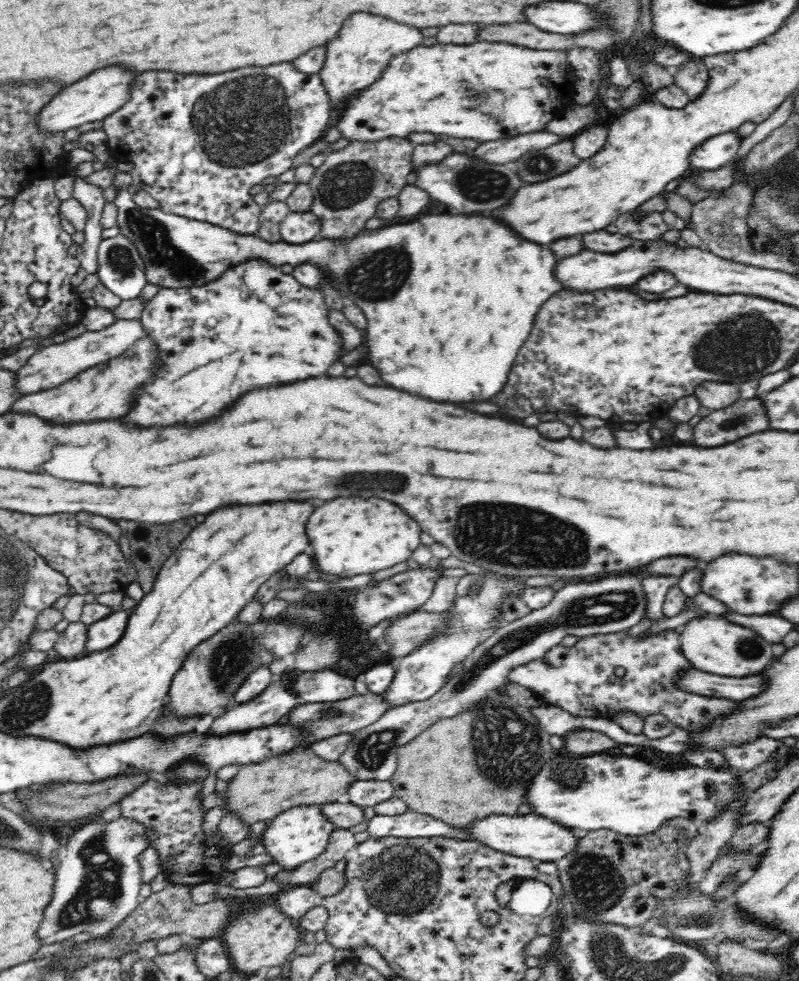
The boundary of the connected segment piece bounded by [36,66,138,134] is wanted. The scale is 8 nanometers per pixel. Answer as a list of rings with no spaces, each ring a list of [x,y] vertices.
[[[118,66],[102,68],[92,72],[69,87],[62,88],[36,116],[36,125],[42,133],[64,133],[70,128],[78,128],[86,122],[101,121],[109,114],[116,112],[129,99],[130,82],[138,74],[124,72]]]

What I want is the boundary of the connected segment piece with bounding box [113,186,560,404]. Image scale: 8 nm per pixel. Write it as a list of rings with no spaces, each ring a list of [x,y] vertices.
[[[115,188],[116,197],[113,203],[117,206],[118,216],[117,224],[120,227],[121,234],[132,242],[132,245],[139,252],[143,263],[144,275],[146,282],[157,286],[159,289],[177,289],[194,286],[204,286],[212,281],[218,280],[228,269],[233,266],[242,265],[248,261],[266,261],[268,265],[280,269],[285,264],[290,266],[300,266],[310,263],[316,267],[320,267],[325,279],[329,279],[339,292],[342,292],[346,302],[354,302],[358,308],[364,310],[366,320],[368,320],[368,358],[370,364],[380,372],[380,374],[388,374],[382,376],[390,386],[398,388],[398,390],[408,390],[414,392],[416,396],[422,398],[430,398],[436,402],[482,402],[492,398],[496,392],[500,392],[508,380],[508,372],[516,360],[516,354],[520,350],[520,346],[526,342],[534,318],[540,310],[540,306],[554,294],[560,290],[560,282],[554,278],[554,266],[556,266],[556,256],[554,252],[534,244],[534,242],[526,242],[524,238],[520,238],[512,228],[508,228],[504,222],[492,218],[492,216],[478,216],[478,214],[428,214],[422,216],[416,222],[410,224],[394,224],[384,226],[382,228],[374,228],[374,230],[363,230],[358,234],[354,234],[352,238],[321,238],[320,240],[312,240],[304,244],[294,245],[288,241],[266,242],[264,239],[258,238],[255,234],[238,234],[233,230],[228,230],[222,226],[216,226],[209,222],[200,222],[186,217],[179,217],[176,214],[168,214],[162,212],[159,208],[140,208],[133,201],[133,196],[126,188]]]

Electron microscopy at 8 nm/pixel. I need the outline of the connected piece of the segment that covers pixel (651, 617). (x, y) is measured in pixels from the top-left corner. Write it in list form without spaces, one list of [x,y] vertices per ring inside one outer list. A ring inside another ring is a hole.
[[[648,575],[642,578],[642,589],[646,595],[646,612],[644,612],[644,620],[649,620],[651,624],[663,618],[663,604],[665,596],[670,586],[678,583],[679,577],[666,577]]]

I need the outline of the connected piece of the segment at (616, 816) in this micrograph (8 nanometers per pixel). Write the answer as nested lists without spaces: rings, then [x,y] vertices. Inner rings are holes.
[[[609,752],[598,753],[596,756],[577,756],[574,754],[560,753],[556,754],[556,756],[552,757],[548,762],[546,762],[546,766],[542,766],[542,770],[538,772],[538,776],[532,780],[532,784],[528,786],[528,794],[526,794],[526,803],[530,807],[530,813],[534,813],[534,815],[546,817],[554,823],[558,823],[562,825],[562,827],[567,829],[580,828],[580,830],[600,830],[606,829],[617,832],[618,834],[628,835],[628,836],[640,836],[642,834],[648,834],[654,832],[654,830],[658,830],[660,826],[664,824],[664,821],[670,820],[671,818],[689,818],[690,821],[703,821],[708,822],[710,818],[714,818],[714,816],[718,816],[720,812],[722,812],[722,808],[728,804],[728,802],[732,802],[732,798],[734,798],[734,793],[732,793],[732,788],[736,786],[736,778],[738,771],[731,769],[730,767],[722,767],[719,769],[716,768],[708,768],[704,770],[704,768],[682,768],[682,770],[672,770],[670,769],[658,769],[654,768],[654,766],[650,766],[650,764],[646,764],[646,762],[642,762],[642,760],[636,760],[632,756],[632,758],[627,757],[626,755],[622,755],[622,757],[615,757],[614,755],[608,756]]]

